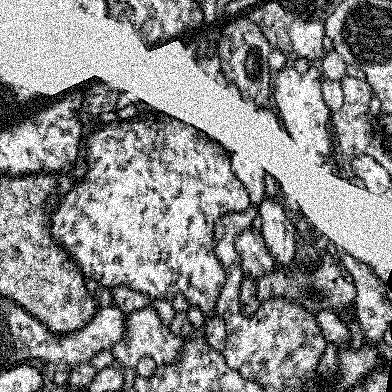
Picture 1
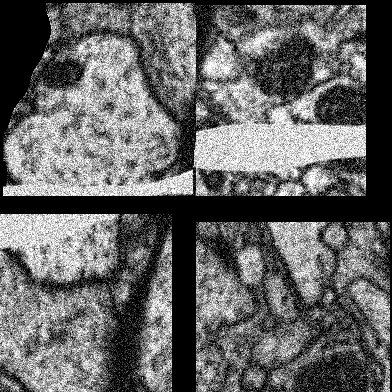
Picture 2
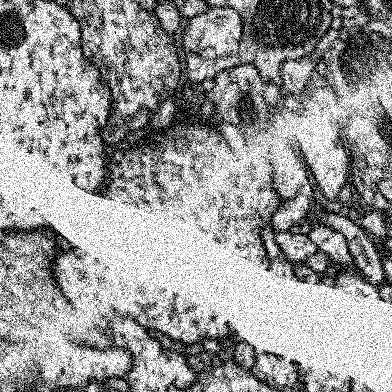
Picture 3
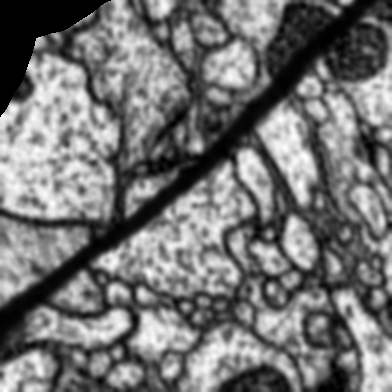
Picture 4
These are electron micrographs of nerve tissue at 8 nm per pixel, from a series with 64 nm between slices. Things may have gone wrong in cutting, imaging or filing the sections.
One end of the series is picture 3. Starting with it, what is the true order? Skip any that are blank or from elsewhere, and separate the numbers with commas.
3, 4, 1, 2

